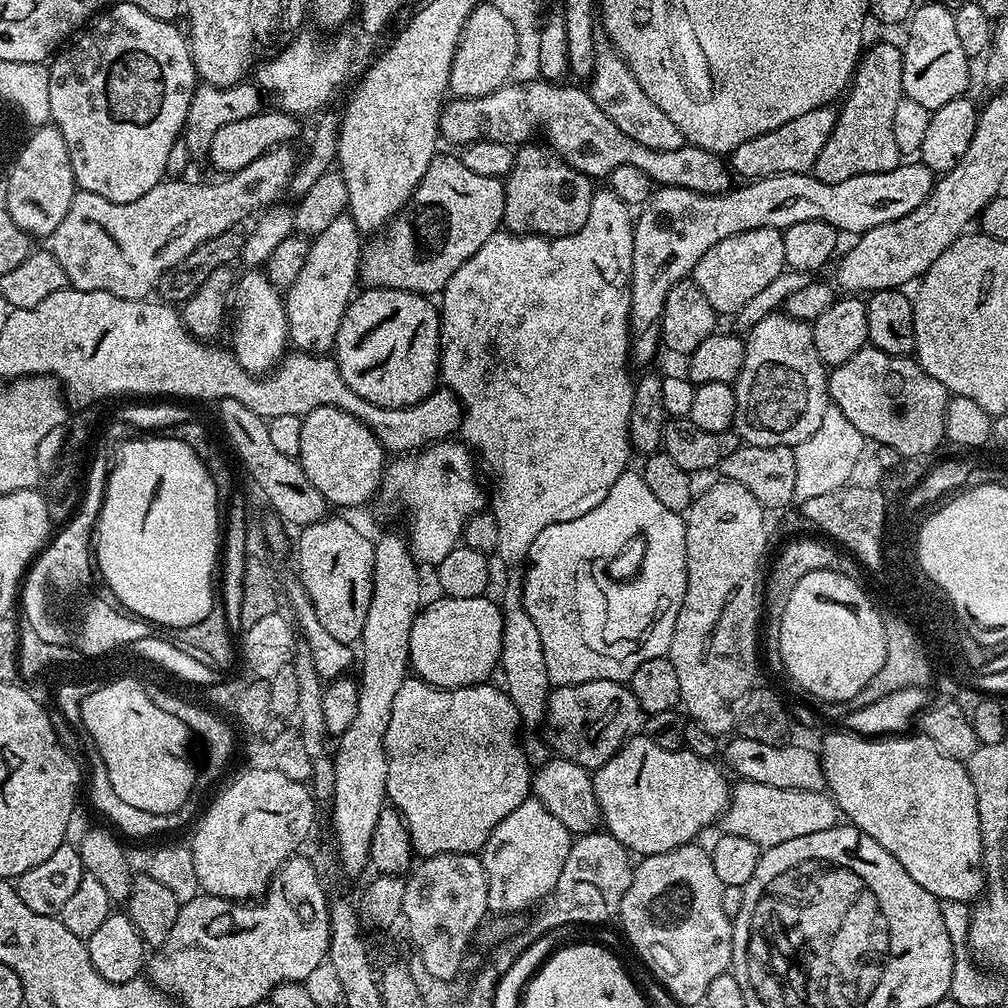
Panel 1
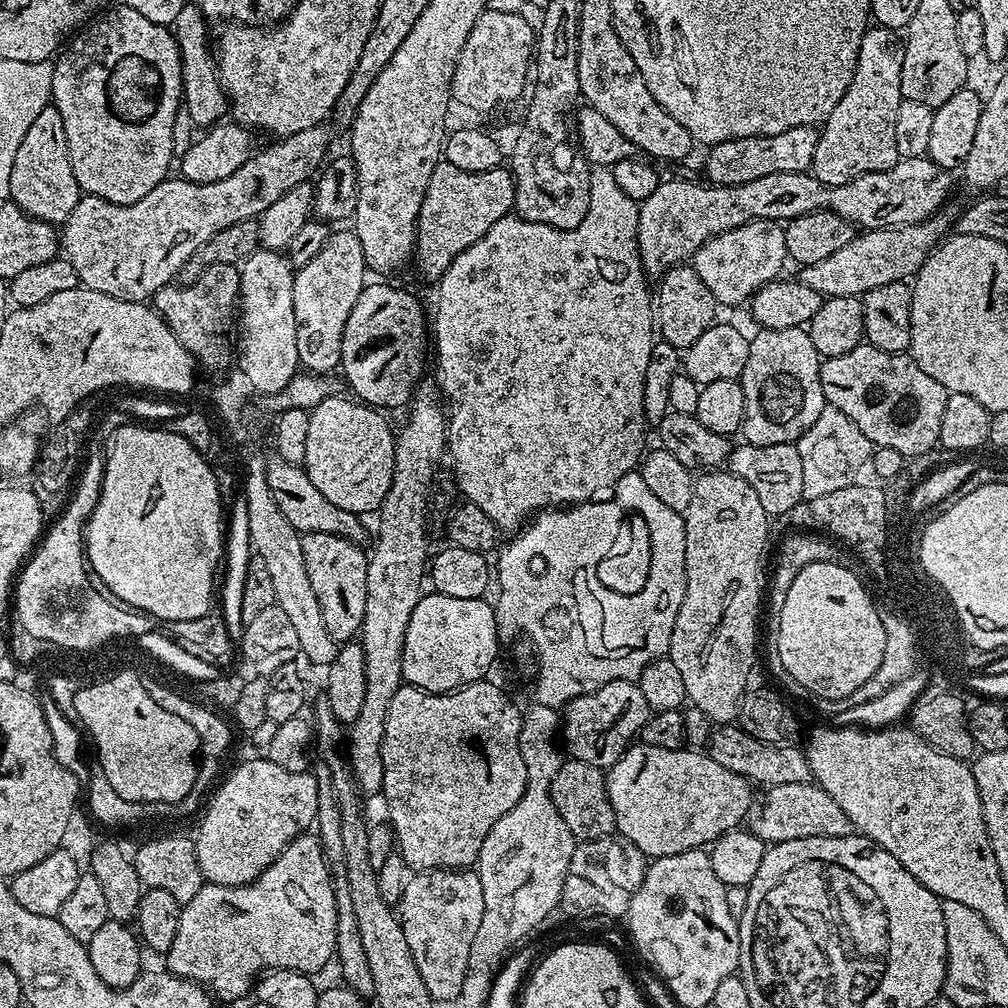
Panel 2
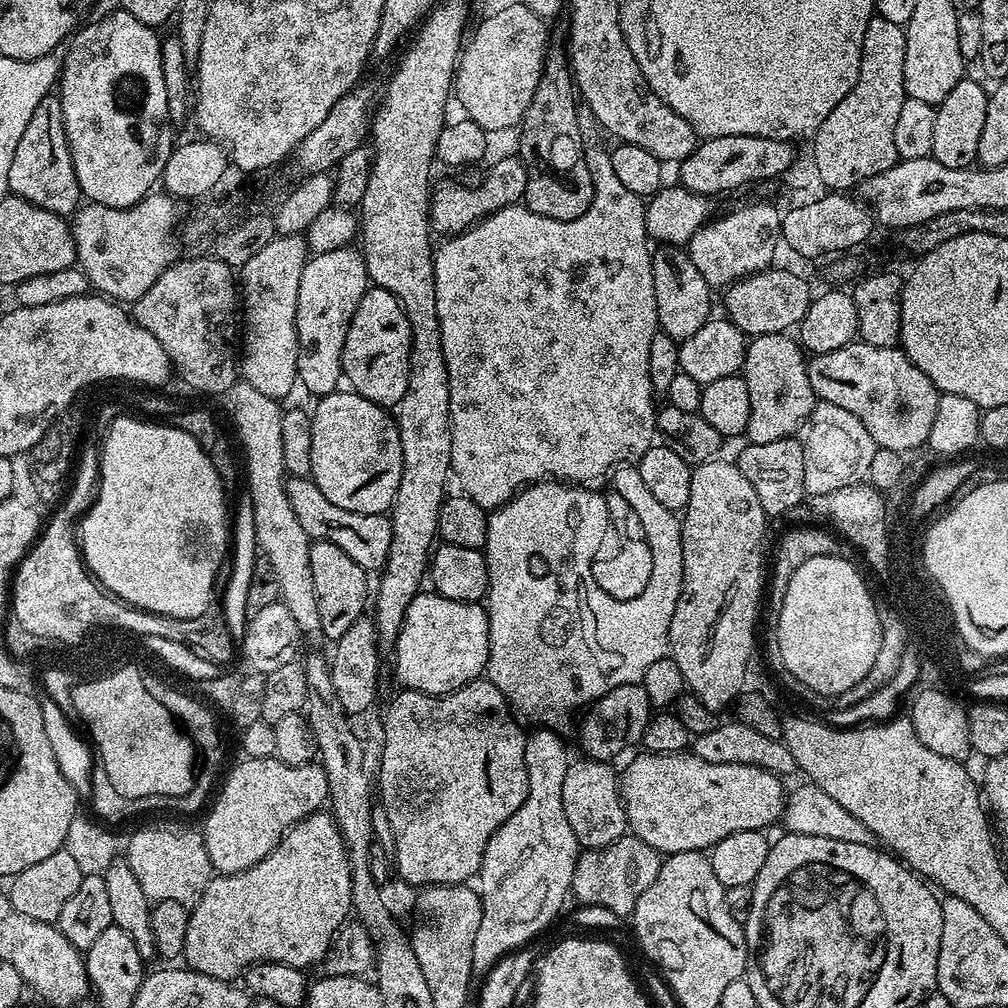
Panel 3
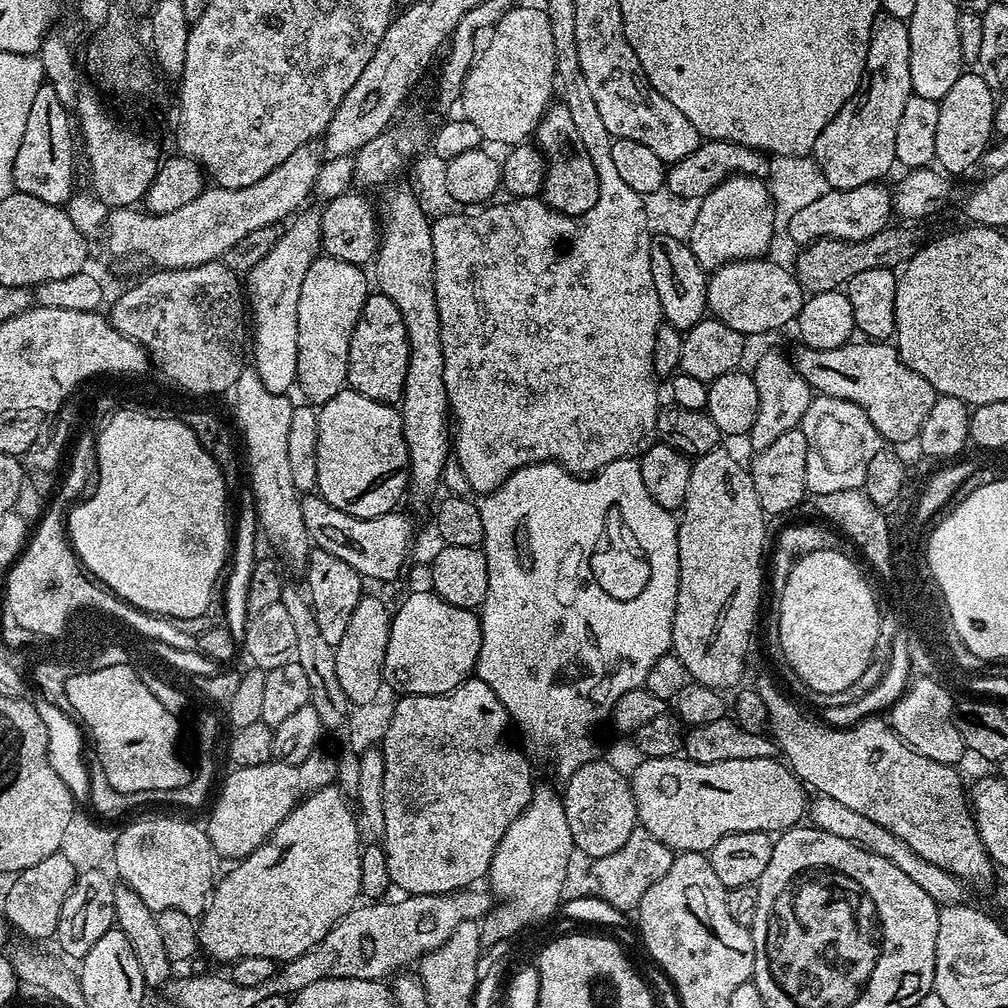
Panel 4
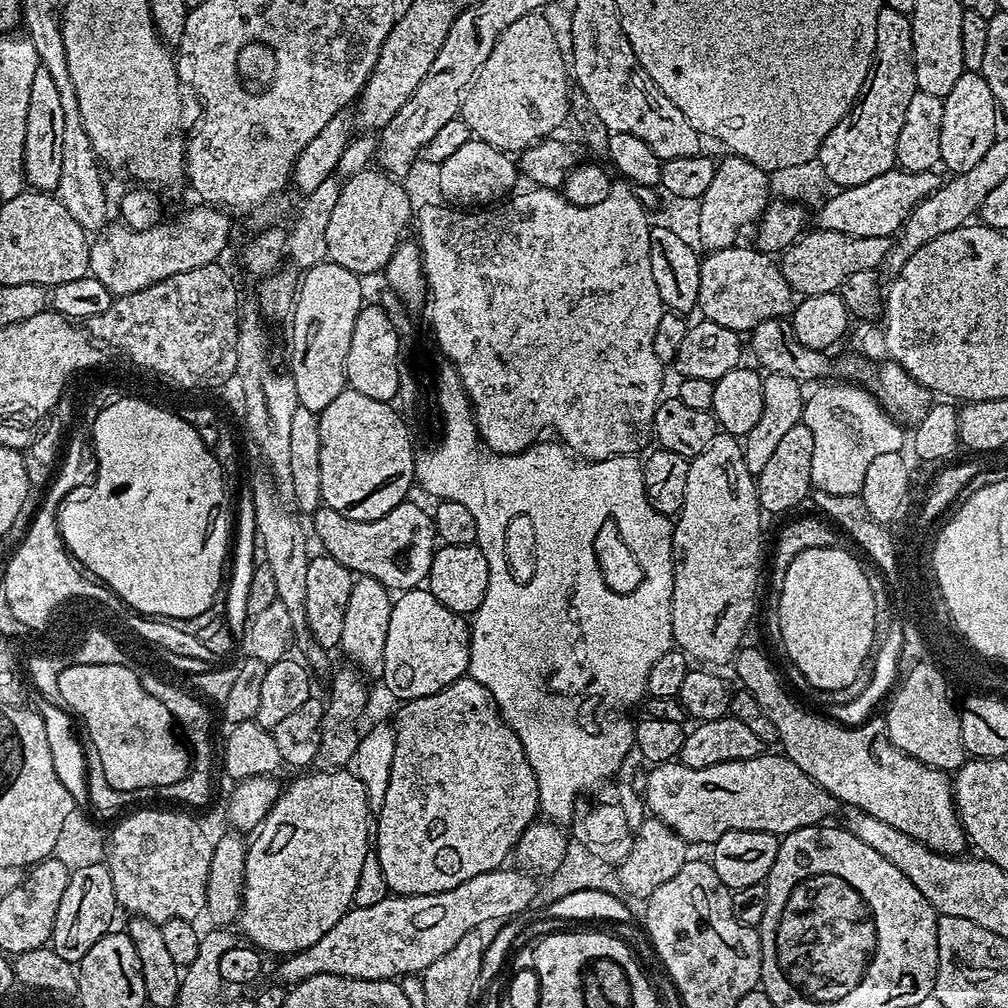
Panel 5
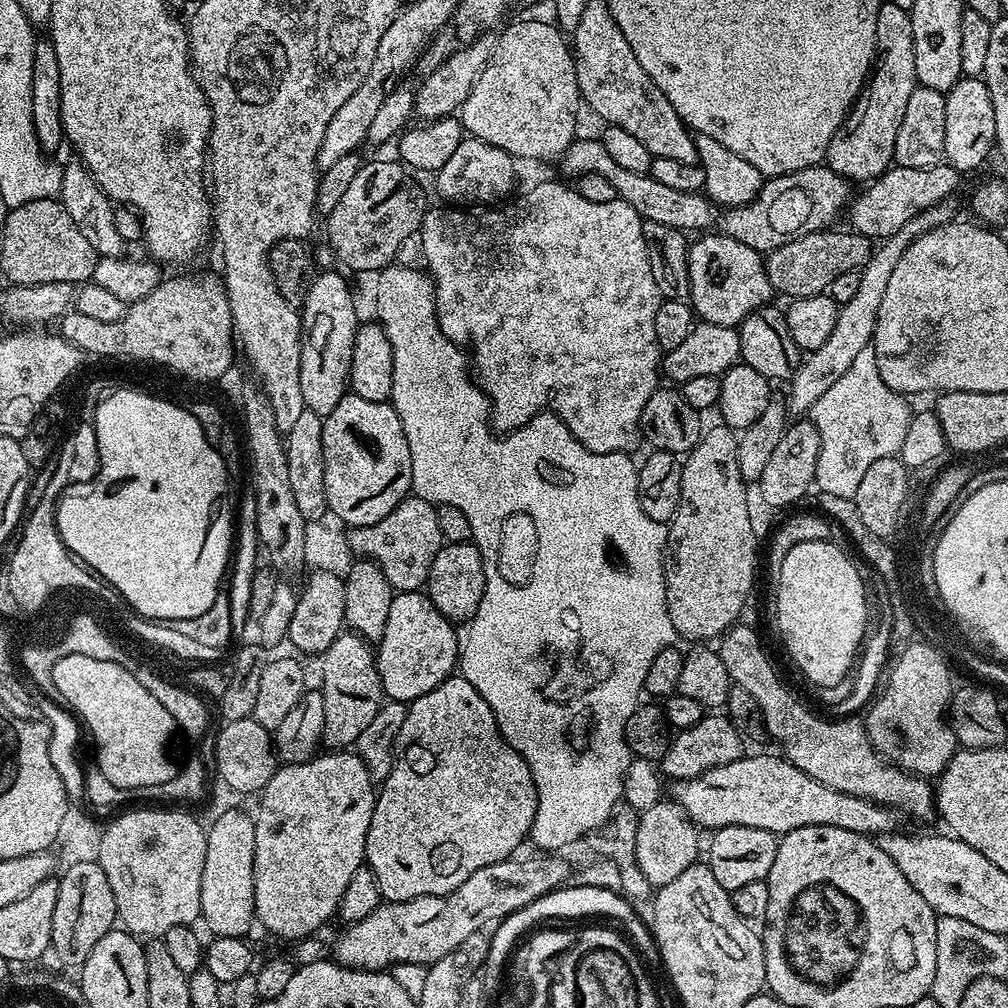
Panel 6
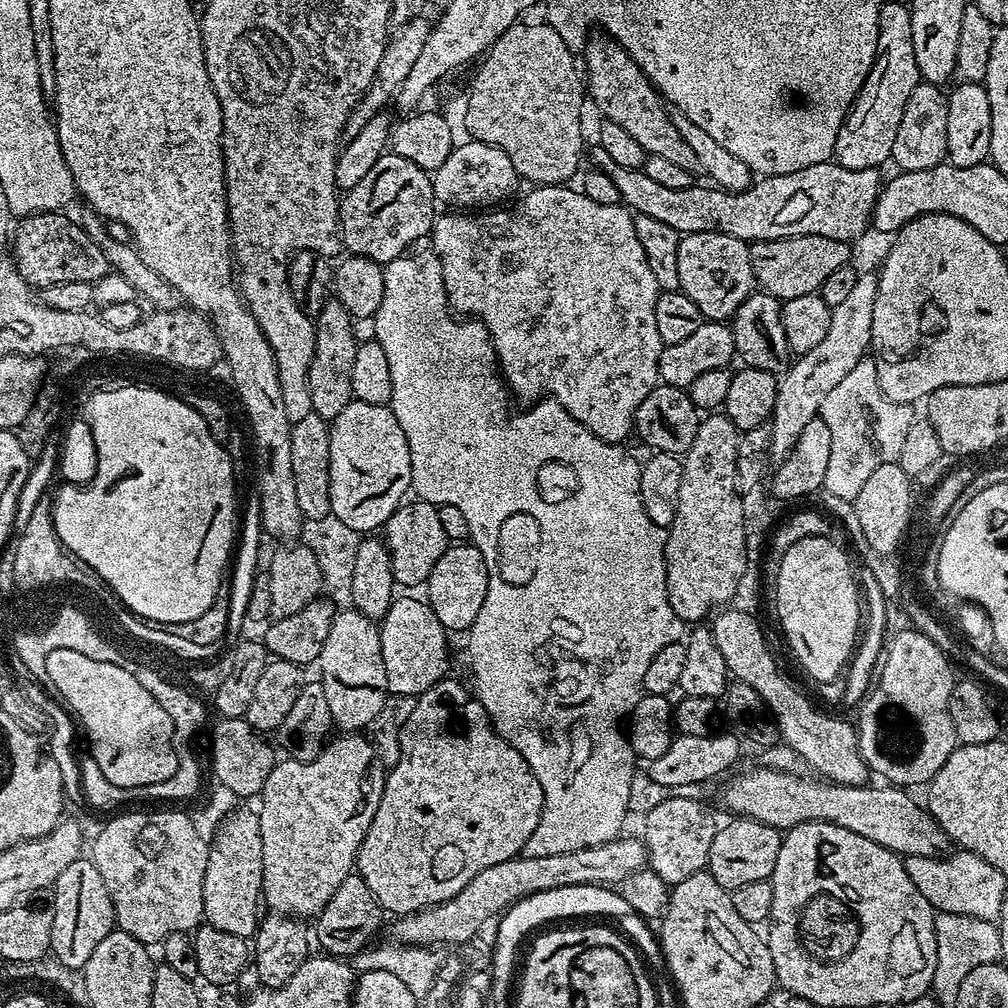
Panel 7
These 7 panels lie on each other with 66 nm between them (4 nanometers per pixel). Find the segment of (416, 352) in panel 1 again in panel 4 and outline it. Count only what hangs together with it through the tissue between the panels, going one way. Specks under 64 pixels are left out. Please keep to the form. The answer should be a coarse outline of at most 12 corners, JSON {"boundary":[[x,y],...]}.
{"boundary":[[369,295],[350,338],[347,387],[395,405],[408,339],[398,306]]}

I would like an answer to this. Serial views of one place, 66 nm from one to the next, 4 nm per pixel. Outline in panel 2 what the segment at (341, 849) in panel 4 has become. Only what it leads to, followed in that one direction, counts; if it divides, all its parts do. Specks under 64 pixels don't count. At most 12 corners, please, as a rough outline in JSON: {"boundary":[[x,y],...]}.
{"boundary":[[315,835],[181,907],[167,971],[240,1000],[336,955]]}

